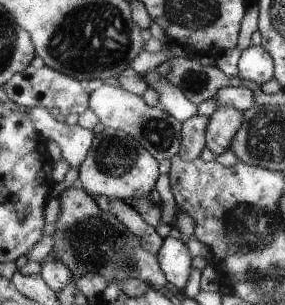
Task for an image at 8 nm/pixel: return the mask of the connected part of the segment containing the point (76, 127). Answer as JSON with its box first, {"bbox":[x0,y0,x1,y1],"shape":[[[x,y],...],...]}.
{"bbox":[29,108,95,168],"shape":[[[29,108],[30,118],[46,138],[51,138],[62,151],[62,157],[71,168],[79,167],[86,158],[95,134],[79,123],[65,124],[60,118],[52,118],[43,108]]]}

